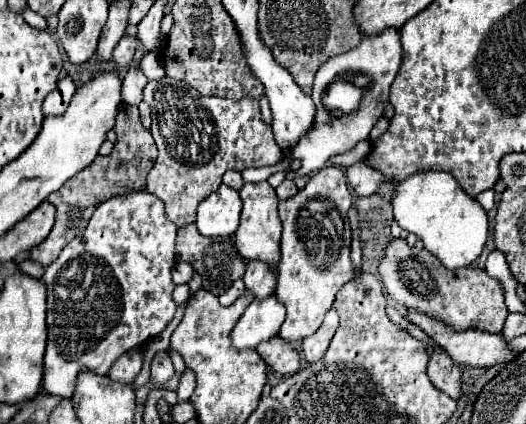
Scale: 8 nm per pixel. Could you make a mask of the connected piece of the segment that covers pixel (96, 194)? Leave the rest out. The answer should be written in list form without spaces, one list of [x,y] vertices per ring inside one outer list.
[[[123,105],[119,115],[117,115],[117,125],[115,125],[115,133],[117,133],[117,143],[111,151],[111,155],[107,157],[97,157],[87,169],[83,169],[81,173],[77,173],[75,177],[71,177],[59,191],[49,195],[49,201],[55,205],[57,209],[57,217],[55,217],[55,225],[49,233],[49,237],[39,243],[37,247],[31,249],[31,259],[39,261],[41,265],[49,265],[51,261],[55,261],[61,253],[61,249],[75,237],[81,235],[87,227],[87,221],[91,219],[95,207],[99,207],[103,201],[111,199],[111,197],[119,197],[119,195],[127,195],[131,191],[145,191],[147,185],[147,173],[151,171],[155,157],[157,157],[157,145],[153,141],[151,131],[147,131],[141,121],[139,121],[139,109],[135,105]]]

